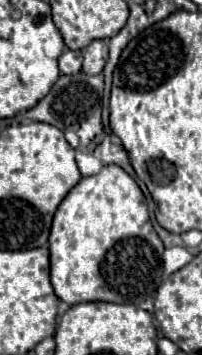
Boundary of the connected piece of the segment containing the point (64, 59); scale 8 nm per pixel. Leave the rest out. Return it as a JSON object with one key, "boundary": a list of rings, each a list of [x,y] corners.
{"boundary":[[[65,50],[59,56],[59,70],[61,74],[77,74],[83,64],[83,54],[79,50]]]}

